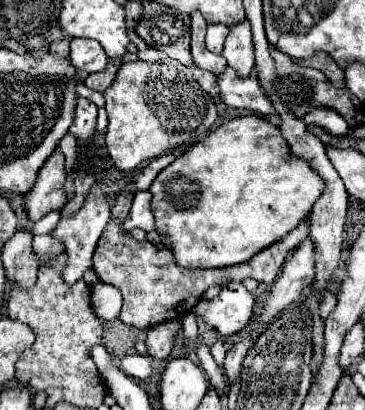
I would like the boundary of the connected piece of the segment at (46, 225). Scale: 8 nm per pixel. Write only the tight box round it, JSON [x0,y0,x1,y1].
[32,208,60,234]

